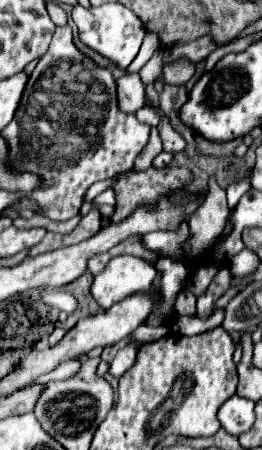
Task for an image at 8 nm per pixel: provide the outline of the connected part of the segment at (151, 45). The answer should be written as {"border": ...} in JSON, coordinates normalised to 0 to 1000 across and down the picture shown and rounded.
{"border":[[[557,69],[557,82],[550,82],[523,124],[481,156],[492,162],[527,162],[534,153],[565,138],[565,131],[580,127],[580,118],[588,118],[603,104],[611,104],[611,87],[603,87],[580,69]]]}

